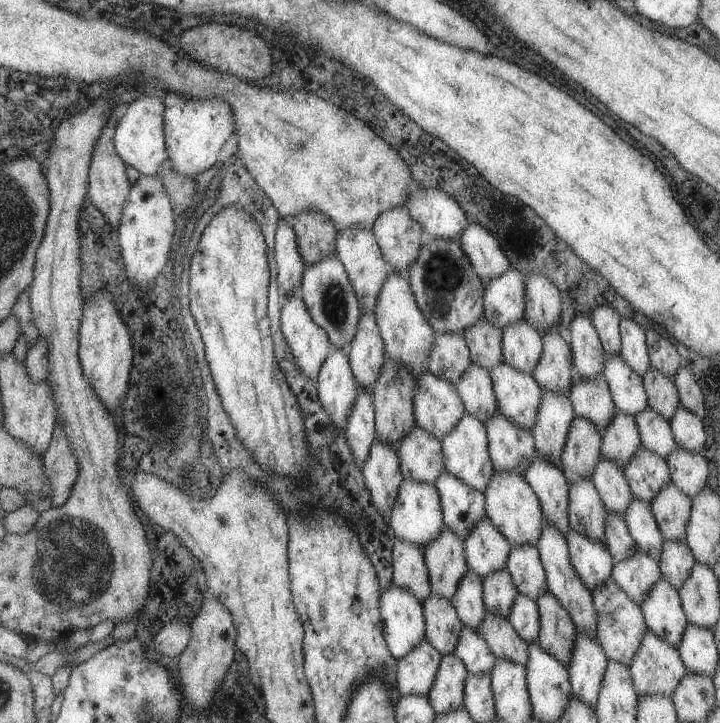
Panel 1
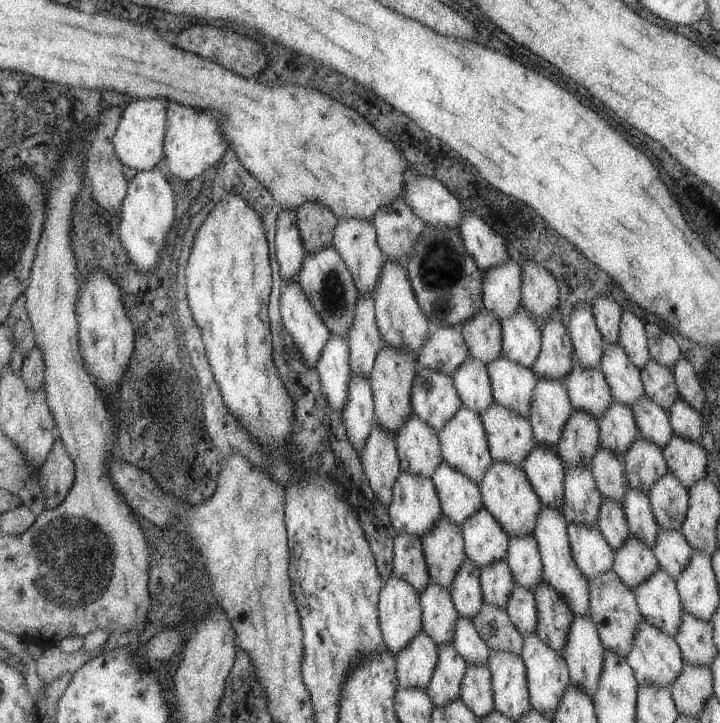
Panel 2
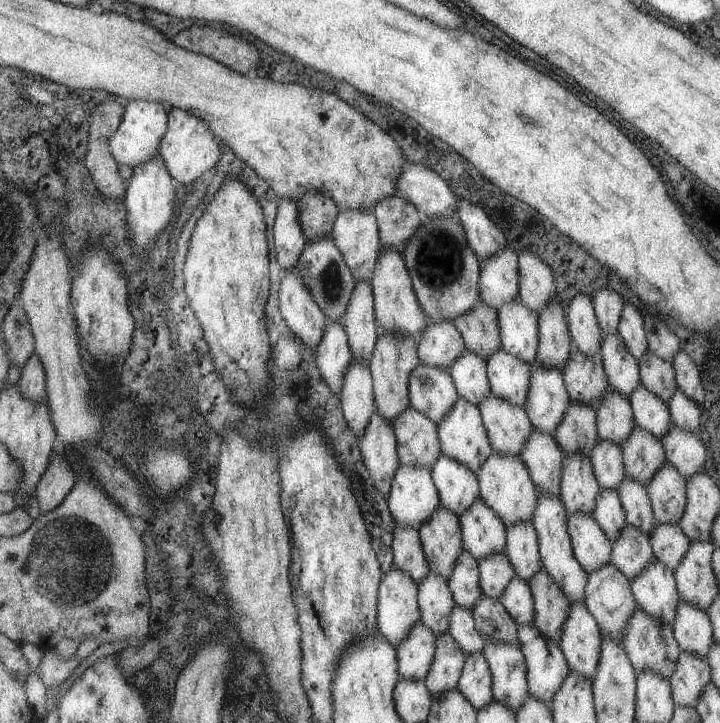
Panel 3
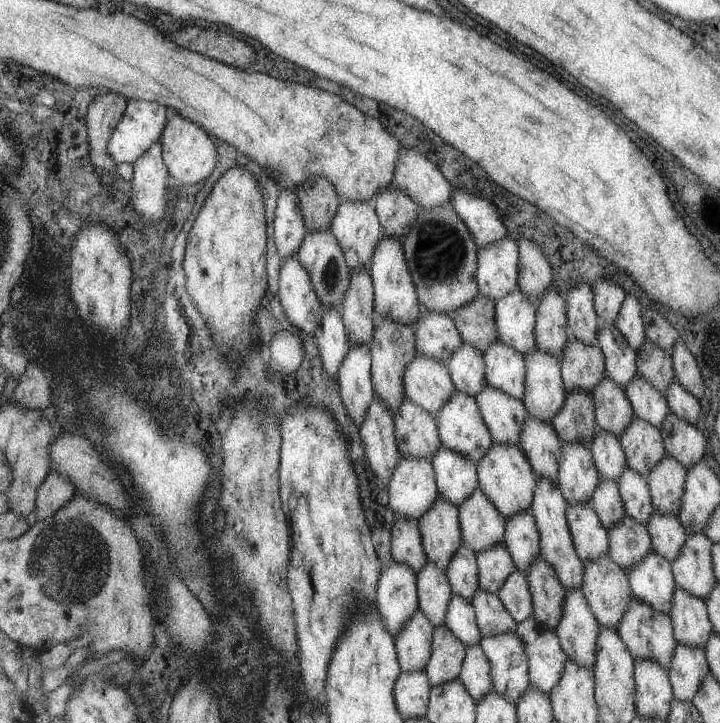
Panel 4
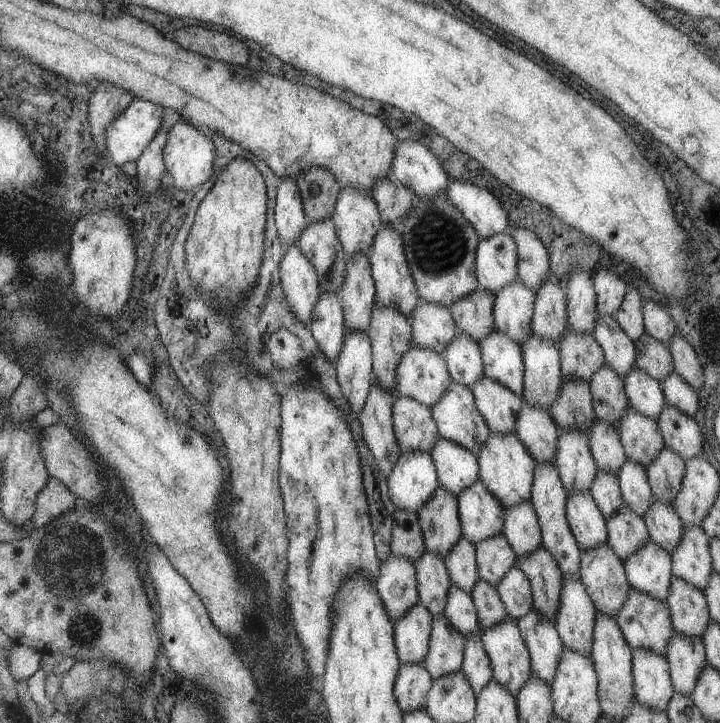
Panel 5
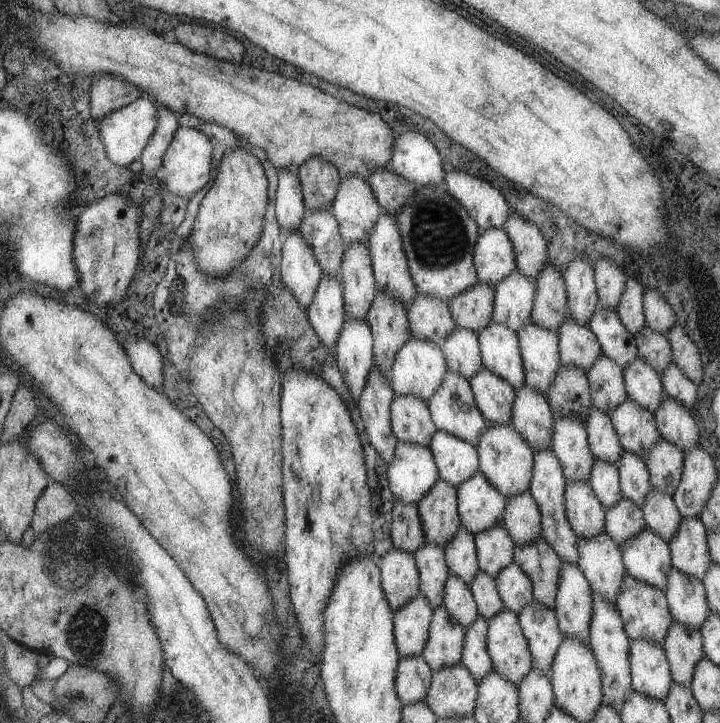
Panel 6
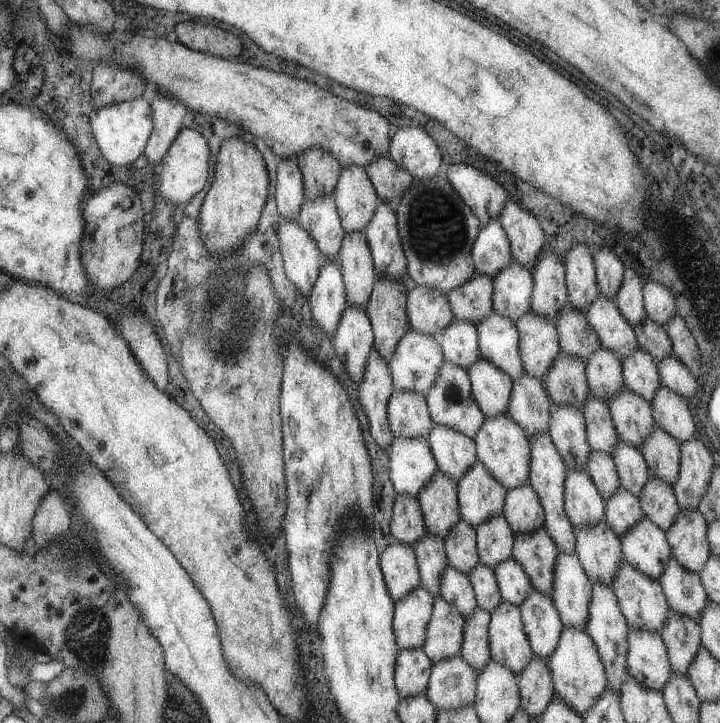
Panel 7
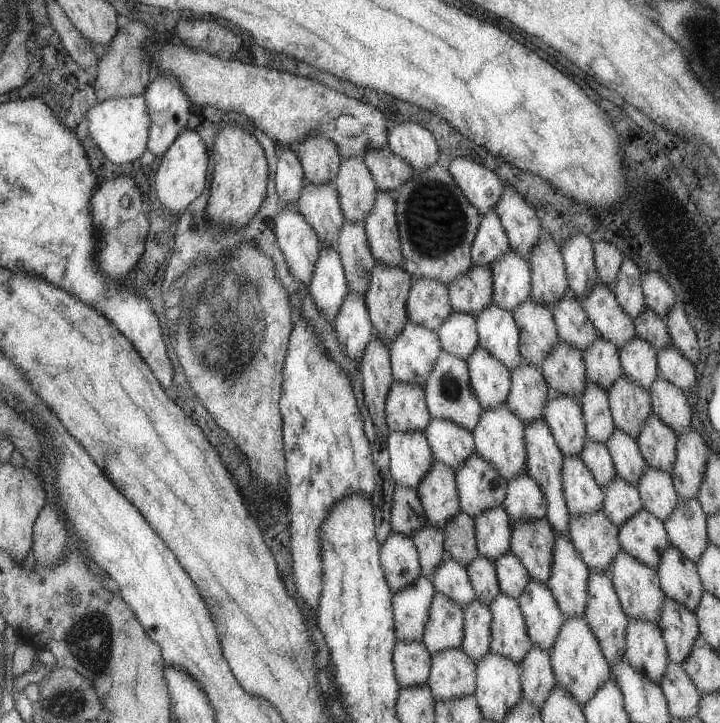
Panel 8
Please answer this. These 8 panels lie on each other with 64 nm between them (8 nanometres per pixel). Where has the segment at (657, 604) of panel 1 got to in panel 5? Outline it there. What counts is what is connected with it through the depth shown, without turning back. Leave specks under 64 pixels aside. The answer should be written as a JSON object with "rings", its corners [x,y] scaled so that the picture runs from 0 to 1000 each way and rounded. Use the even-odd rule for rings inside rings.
{"rings":[[[900,746],[896,754],[864,779],[874,811],[879,816],[919,834],[925,833],[935,799],[931,766]]]}

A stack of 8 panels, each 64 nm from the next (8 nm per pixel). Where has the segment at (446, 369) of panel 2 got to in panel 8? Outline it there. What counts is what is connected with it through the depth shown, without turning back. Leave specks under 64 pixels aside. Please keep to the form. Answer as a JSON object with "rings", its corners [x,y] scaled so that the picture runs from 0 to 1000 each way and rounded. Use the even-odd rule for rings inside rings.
{"rings":[[[572,386],[564,433],[568,444],[606,462],[608,451],[628,433],[622,397],[599,386]]]}

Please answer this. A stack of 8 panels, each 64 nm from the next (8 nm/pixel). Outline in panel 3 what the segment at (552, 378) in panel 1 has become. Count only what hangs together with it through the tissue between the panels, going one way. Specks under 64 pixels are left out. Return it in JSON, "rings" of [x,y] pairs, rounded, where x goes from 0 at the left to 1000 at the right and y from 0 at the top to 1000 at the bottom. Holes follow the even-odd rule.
{"rings":[[[765,412],[746,437],[747,481],[743,498],[757,509],[776,509],[790,498],[794,484],[778,418]]]}

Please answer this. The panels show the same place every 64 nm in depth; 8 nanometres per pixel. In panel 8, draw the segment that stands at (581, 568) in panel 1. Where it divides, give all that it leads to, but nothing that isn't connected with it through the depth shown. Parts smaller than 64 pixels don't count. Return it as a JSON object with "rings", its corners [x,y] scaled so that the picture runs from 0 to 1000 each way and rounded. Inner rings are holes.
{"rings":[[[781,632],[781,679],[786,704],[799,715],[836,705],[836,675],[804,632]]]}

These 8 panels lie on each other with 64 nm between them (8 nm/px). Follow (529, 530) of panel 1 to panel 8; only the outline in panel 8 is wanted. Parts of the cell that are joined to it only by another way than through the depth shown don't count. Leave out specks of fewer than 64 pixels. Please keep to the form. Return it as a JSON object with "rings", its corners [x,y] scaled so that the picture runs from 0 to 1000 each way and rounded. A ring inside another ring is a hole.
{"rings":[[[696,557],[685,566],[669,566],[661,591],[653,598],[658,609],[658,627],[664,628],[703,669],[731,653],[728,586]]]}

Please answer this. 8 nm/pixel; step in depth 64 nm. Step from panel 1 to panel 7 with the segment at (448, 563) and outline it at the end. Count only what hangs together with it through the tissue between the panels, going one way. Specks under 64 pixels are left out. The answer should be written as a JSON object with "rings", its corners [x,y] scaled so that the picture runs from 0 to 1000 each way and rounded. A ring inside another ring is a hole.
{"rings":[[[607,651],[578,690],[582,693],[592,736],[615,746],[640,716],[636,707],[633,667]]]}

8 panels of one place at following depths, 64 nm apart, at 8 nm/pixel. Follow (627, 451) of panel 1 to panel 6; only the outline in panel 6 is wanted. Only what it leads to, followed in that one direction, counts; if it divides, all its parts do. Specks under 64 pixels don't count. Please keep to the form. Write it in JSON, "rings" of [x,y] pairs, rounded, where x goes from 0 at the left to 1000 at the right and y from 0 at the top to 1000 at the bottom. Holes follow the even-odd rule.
{"rings":[[[835,491],[814,515],[821,563],[846,574],[869,550],[864,512],[846,494]]]}

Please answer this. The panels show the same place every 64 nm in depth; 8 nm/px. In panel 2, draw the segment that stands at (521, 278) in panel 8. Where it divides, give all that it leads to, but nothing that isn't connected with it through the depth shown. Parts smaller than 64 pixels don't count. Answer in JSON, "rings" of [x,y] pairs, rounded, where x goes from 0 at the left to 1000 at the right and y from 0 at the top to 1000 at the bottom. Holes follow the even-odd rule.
{"rings":[[[724,423],[715,434],[693,443],[697,463],[697,492],[736,509],[750,484],[749,447],[732,434]]]}

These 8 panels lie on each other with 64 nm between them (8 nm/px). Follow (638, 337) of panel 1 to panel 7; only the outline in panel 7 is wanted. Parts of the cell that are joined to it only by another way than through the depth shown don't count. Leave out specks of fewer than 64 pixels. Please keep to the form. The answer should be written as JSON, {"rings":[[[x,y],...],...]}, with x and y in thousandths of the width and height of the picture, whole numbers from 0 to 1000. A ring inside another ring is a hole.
{"rings":[[[867,372],[853,419],[861,436],[881,454],[894,444],[897,434],[892,416],[892,391],[879,373]]]}

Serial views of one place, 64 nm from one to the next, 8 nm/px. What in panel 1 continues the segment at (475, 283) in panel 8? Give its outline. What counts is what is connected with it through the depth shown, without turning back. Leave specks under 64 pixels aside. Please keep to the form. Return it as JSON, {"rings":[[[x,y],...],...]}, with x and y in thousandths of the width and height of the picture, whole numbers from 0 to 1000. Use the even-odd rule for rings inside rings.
{"rings":[[[671,437],[636,462],[649,479],[656,503],[679,513],[679,509],[697,501],[697,456],[679,448]]]}

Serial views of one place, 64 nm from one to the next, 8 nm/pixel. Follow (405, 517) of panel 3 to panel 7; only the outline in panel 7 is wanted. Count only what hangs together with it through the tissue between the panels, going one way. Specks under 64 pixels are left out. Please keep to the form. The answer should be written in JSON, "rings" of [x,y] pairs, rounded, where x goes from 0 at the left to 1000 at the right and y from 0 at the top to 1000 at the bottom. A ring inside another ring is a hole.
{"rings":[[[547,604],[538,622],[540,661],[550,683],[578,687],[608,651],[589,606]]]}

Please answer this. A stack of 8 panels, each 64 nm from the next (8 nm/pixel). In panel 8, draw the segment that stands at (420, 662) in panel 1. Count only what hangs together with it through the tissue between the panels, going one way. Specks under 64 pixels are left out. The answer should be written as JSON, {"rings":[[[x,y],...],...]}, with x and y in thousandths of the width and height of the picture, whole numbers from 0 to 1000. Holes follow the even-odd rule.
{"rings":[[[582,795],[572,809],[544,822],[544,856],[551,887],[585,887],[600,831],[600,805]]]}

